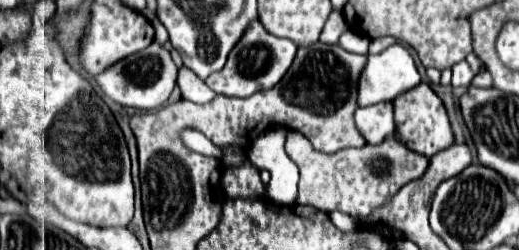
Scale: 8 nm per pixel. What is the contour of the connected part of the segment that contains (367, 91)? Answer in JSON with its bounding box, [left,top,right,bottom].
[357,43,421,107]

